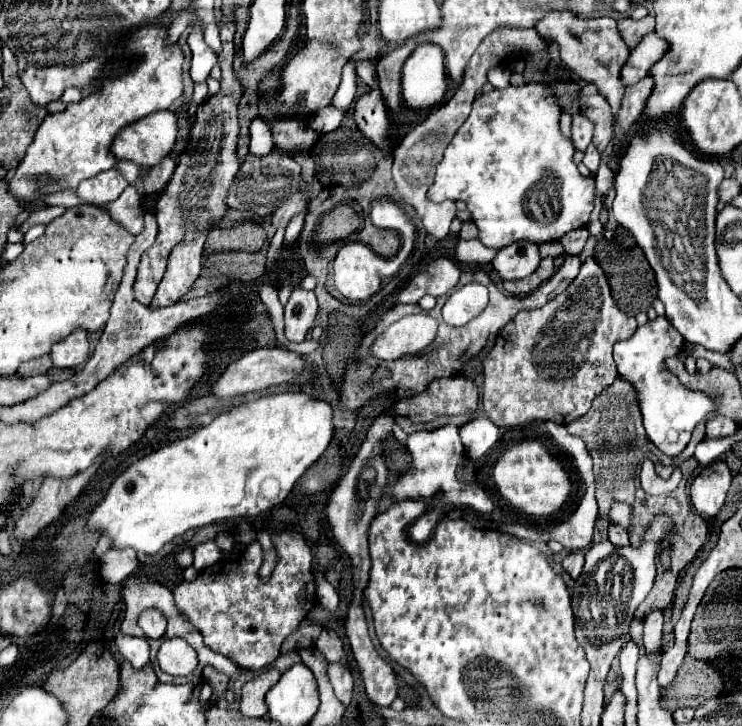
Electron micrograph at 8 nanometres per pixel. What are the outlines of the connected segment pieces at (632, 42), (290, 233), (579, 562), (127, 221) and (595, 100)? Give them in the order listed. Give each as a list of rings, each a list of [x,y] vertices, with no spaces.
[[[647,15],[641,21],[621,19],[621,21],[617,21],[617,27],[619,27],[619,33],[621,33],[623,41],[627,43],[627,47],[633,49],[633,47],[637,47],[639,39],[643,39],[647,33],[651,33],[655,29],[655,17]]]
[[[305,211],[297,213],[297,215],[289,221],[289,225],[287,225],[287,233],[285,233],[285,241],[287,241],[287,243],[293,243],[293,241],[297,239],[297,235],[301,233],[301,227],[303,227],[303,217],[305,217]]]
[[[575,551],[575,553],[569,553],[565,559],[563,559],[563,569],[571,575],[571,579],[577,579],[579,573],[581,573],[581,567],[583,567],[583,553],[581,551]]]
[[[131,185],[119,195],[119,199],[115,199],[113,203],[107,203],[101,209],[105,209],[115,223],[119,223],[121,227],[129,229],[133,235],[143,231],[141,197],[139,197],[139,193]]]
[[[591,83],[581,89],[581,113],[595,123],[593,143],[603,153],[613,139],[613,115],[607,99]]]

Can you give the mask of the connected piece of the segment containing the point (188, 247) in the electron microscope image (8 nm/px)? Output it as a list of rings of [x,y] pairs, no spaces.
[[[205,227],[205,231],[201,231],[201,235],[197,235],[193,241],[181,241],[177,247],[173,247],[167,261],[165,277],[159,283],[151,307],[173,305],[191,289],[193,281],[199,277],[201,271],[201,255],[207,233],[209,227]]]

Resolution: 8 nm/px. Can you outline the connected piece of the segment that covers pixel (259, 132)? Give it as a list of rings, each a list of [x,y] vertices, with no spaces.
[[[259,117],[251,123],[251,143],[249,143],[249,153],[251,155],[267,155],[273,151],[273,141],[271,141],[271,131],[267,123]]]

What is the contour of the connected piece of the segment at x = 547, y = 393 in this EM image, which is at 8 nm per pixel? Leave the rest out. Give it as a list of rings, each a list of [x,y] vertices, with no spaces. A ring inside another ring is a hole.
[[[591,259],[583,263],[577,279],[569,285],[569,289],[557,295],[541,309],[519,311],[497,337],[495,347],[485,359],[485,387],[483,387],[483,407],[485,415],[499,427],[517,427],[529,421],[553,421],[559,425],[573,423],[583,417],[593,399],[611,387],[615,381],[617,367],[611,355],[611,347],[617,341],[629,339],[637,329],[635,317],[629,317],[619,311],[611,297],[611,289],[603,269]]]

